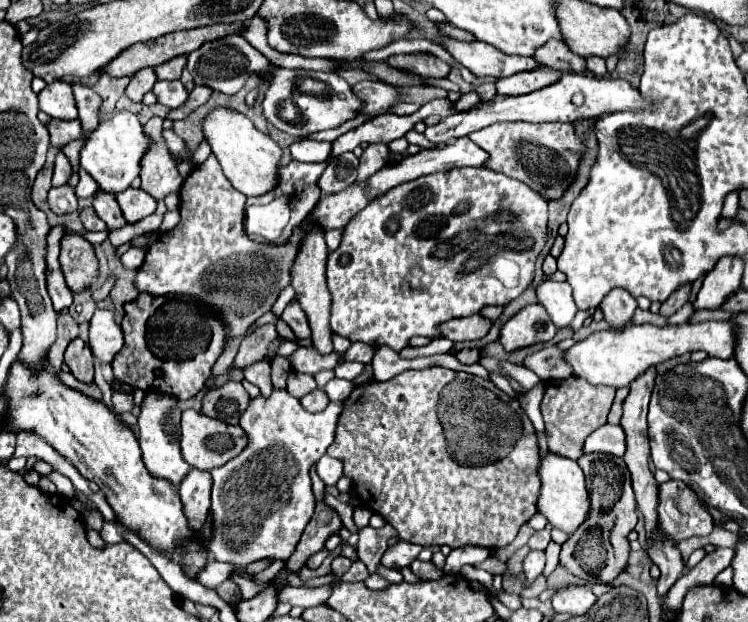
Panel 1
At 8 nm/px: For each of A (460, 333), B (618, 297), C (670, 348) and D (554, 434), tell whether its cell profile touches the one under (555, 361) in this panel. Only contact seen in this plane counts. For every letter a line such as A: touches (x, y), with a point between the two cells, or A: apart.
A: apart
B: apart
C: touches (567, 362)
D: touches (558, 379)

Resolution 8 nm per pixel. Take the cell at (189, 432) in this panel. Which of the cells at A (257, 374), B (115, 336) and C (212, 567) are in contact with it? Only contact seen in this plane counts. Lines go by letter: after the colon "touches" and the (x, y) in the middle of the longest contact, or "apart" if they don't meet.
A: apart
B: apart
C: apart

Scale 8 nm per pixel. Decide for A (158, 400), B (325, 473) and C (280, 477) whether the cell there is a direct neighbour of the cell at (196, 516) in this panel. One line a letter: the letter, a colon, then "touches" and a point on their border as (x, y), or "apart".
A: touches (184, 476)
B: apart
C: touches (211, 489)

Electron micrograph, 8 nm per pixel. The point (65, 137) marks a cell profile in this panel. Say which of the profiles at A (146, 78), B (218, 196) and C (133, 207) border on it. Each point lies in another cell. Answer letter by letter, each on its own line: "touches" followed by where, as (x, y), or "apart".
A: apart
B: apart
C: apart

